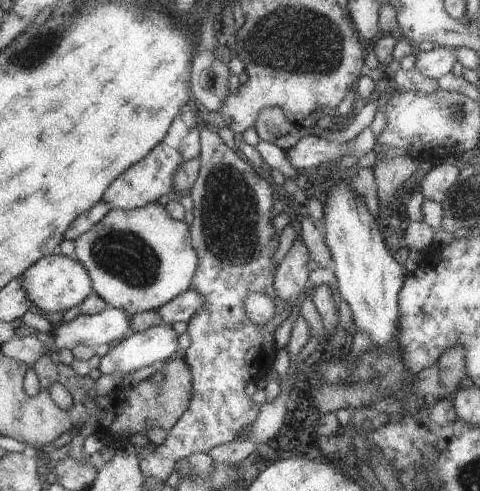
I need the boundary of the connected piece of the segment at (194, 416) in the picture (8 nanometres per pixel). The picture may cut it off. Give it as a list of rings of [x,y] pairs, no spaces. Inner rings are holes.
[[[205,128],[200,132],[200,145],[201,151],[199,154],[199,175],[193,187],[191,187],[189,193],[191,193],[191,199],[194,201],[194,208],[192,209],[192,213],[194,215],[193,222],[189,226],[189,235],[191,236],[193,249],[196,251],[198,255],[198,266],[194,276],[192,277],[192,287],[191,289],[197,291],[205,298],[204,308],[199,310],[195,315],[189,320],[189,325],[186,333],[189,334],[189,339],[191,339],[191,343],[187,349],[182,351],[183,359],[185,363],[190,367],[190,372],[192,373],[192,398],[189,401],[187,409],[180,415],[180,418],[175,422],[175,425],[168,430],[165,441],[163,444],[158,445],[156,447],[156,451],[161,453],[159,457],[160,461],[163,461],[163,467],[161,467],[161,471],[165,473],[167,469],[171,471],[174,469],[174,464],[181,460],[184,457],[189,457],[192,453],[197,452],[205,452],[215,447],[216,445],[221,445],[227,443],[228,441],[235,440],[237,435],[244,429],[250,426],[255,419],[257,419],[260,407],[251,399],[251,396],[245,393],[245,386],[249,382],[255,382],[256,380],[261,380],[263,377],[267,376],[267,374],[272,370],[271,365],[275,359],[275,355],[277,355],[277,343],[275,342],[275,338],[273,334],[275,333],[275,329],[283,323],[289,317],[292,309],[286,304],[285,300],[282,300],[276,289],[273,288],[274,282],[274,267],[275,267],[275,251],[277,251],[278,247],[278,235],[275,228],[273,228],[271,210],[273,207],[273,198],[274,192],[273,187],[269,184],[262,176],[258,175],[255,172],[255,169],[251,167],[249,161],[247,161],[240,151],[233,151],[233,149],[229,148],[223,141],[221,137],[217,135],[215,131],[210,131]],[[254,291],[265,292],[267,295],[271,296],[271,299],[275,304],[275,315],[274,318],[264,326],[255,325],[246,314],[245,309],[245,300],[246,297]]]

